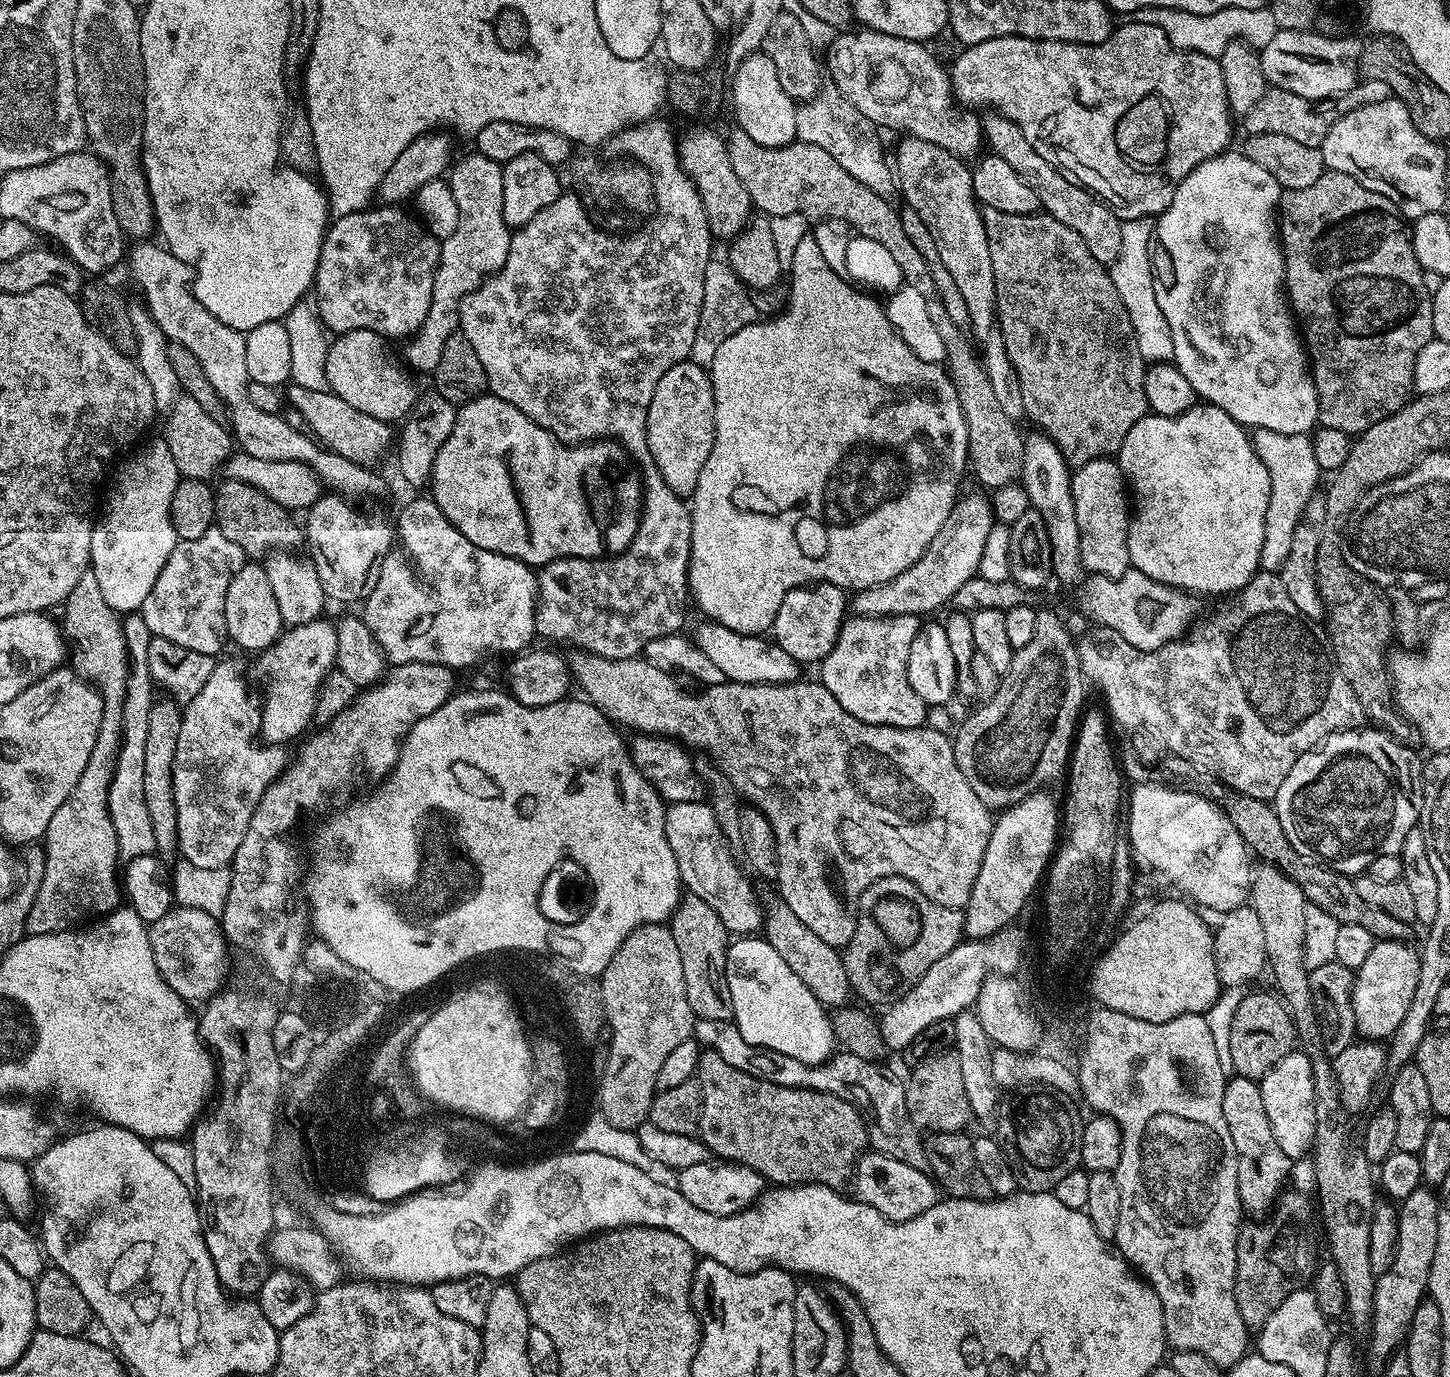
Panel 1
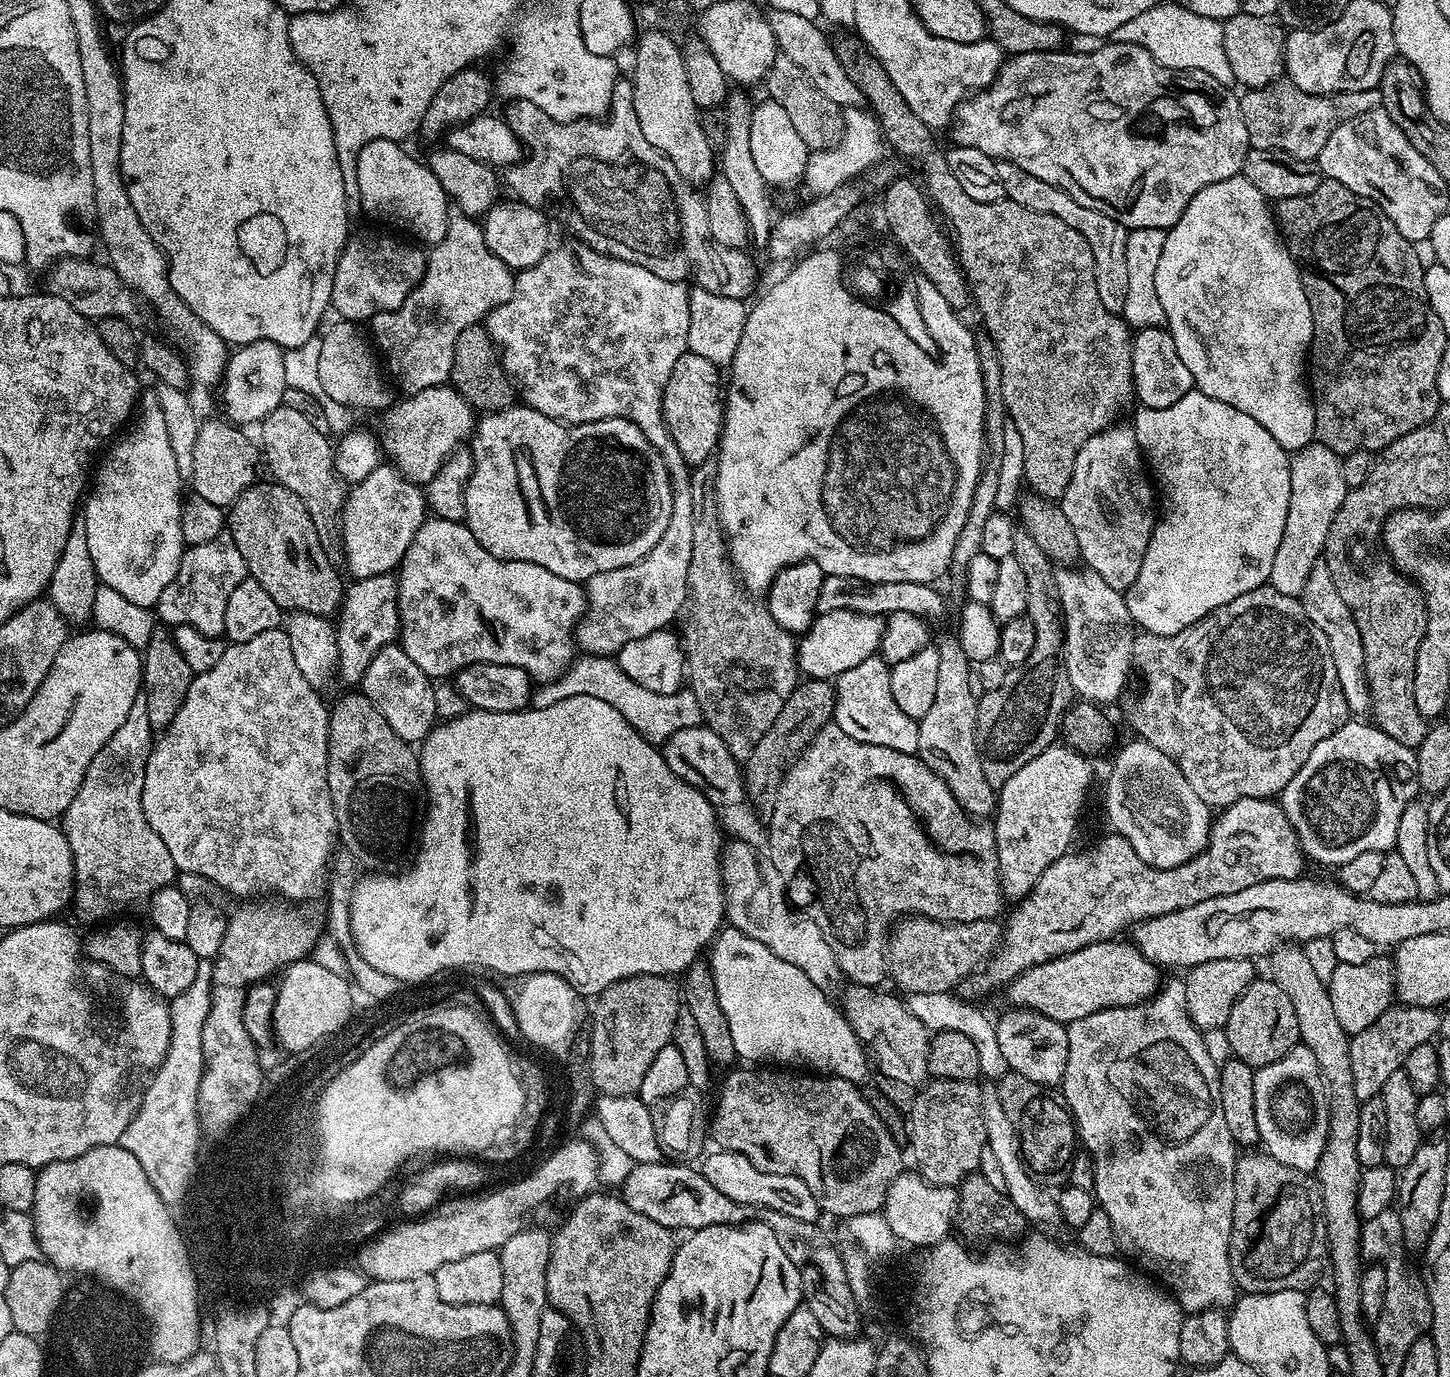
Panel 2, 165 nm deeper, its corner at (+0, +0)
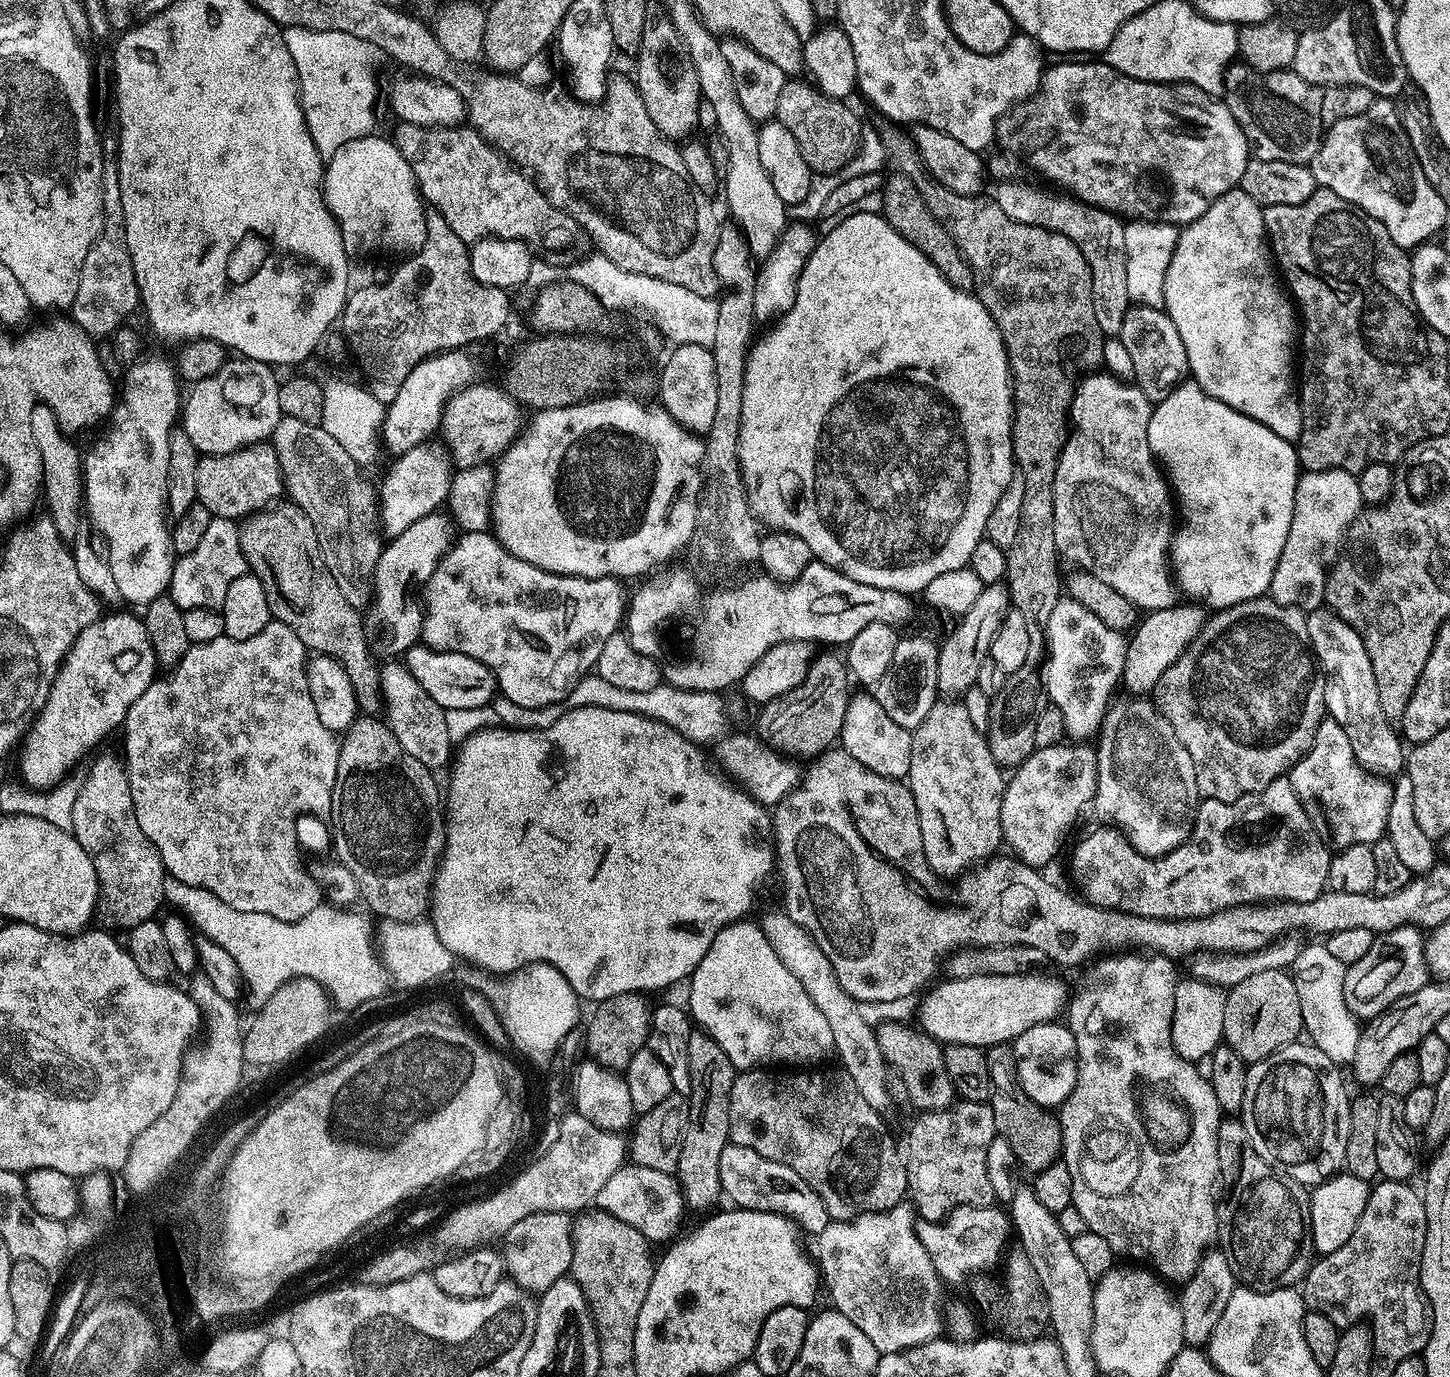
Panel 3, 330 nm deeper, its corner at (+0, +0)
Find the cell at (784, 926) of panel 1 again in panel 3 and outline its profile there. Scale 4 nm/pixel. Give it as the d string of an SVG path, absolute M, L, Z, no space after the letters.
M881 1023L876 1028L878 1046L884 1055L884 1063L899 1072L902 1082L906 1082L908 1104L920 1112L942 1112L952 1107L957 1099L954 1082L946 1070L944 1048L939 1040L916 1032L907 1023Z

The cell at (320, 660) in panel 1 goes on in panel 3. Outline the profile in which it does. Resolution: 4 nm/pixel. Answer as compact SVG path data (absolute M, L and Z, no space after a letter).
M437 510L426 514L426 518L418 518L418 522L410 522L410 526L402 530L402 534L391 537L385 543L374 573L374 601L366 614L370 643L381 657L401 657L421 639L426 613L417 593L416 596L412 593L412 583L417 580L420 586L427 585L438 562L457 539L455 520L447 511Z

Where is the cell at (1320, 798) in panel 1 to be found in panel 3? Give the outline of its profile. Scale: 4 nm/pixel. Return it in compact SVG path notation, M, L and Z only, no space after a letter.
M1331 718L1321 720L1312 749L1292 767L1290 779L1302 806L1333 849L1370 844L1381 839L1388 827L1392 784L1364 771L1354 758L1346 730Z

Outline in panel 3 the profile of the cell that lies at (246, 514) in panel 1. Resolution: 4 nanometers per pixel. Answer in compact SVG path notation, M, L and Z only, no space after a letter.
M272 506L263 512L253 513L239 525L242 554L251 575L258 577L266 590L266 602L270 602L273 621L290 626L290 630L298 634L309 653L329 656L338 661L350 676L357 709L365 717L379 717L384 707L384 695L380 689L381 665L376 664L377 657L370 643L365 617L354 606L350 606L350 602L346 602L342 595L342 590L338 590L338 582L334 582L320 553L318 534L314 534L310 518L306 518L306 514L298 507L280 507Z

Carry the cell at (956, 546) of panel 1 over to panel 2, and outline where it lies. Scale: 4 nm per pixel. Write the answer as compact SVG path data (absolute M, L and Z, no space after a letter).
M845 608L821 611L813 619L811 628L799 637L800 649L797 650L796 657L794 657L795 663L805 677L831 681L833 678L841 676L846 670L850 670L850 666L858 666L858 662L864 662L866 658L877 655L880 640L884 637L884 625L885 621L879 616L867 616Z

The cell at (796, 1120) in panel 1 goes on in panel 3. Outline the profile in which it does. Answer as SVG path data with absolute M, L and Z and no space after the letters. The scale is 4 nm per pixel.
M833 1066L829 1072L808 1072L812 1070L769 1070L767 1067L749 1068L737 1071L734 1078L734 1086L730 1086L730 1134L729 1141L738 1146L746 1146L754 1150L754 1154L762 1154L762 1158L770 1158L770 1162L782 1162L782 1166L790 1166L802 1182L806 1182L822 1198L822 1202L828 1211L829 1221L853 1220L862 1214L871 1212L885 1212L905 1199L908 1192L908 1169L905 1157L896 1149L896 1144L892 1141L892 1136L888 1133L888 1128L884 1125L885 1117L858 1094L858 1086L854 1086L854 1078L839 1066Z

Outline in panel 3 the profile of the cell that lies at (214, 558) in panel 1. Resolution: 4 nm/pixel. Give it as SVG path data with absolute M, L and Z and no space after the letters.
M215 517L206 530L206 535L198 541L198 547L190 554L179 557L172 565L170 595L183 610L192 607L220 609L226 602L226 590L234 578L242 578L249 571L240 545L240 530L235 520Z

